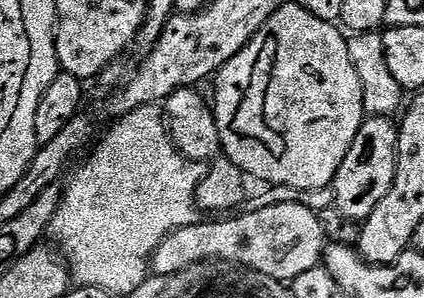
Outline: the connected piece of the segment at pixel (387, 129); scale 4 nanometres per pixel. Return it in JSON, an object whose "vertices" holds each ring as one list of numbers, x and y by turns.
{"vertices":[[367,117,363,125,357,131,357,139,353,139,353,147,349,147,349,155,345,155,345,163,337,171,333,182,335,189,335,205,339,208,339,213,348,222,362,223,367,216,385,199,389,187,393,187,395,178,395,164,399,154,399,130,396,122,391,117]]}

